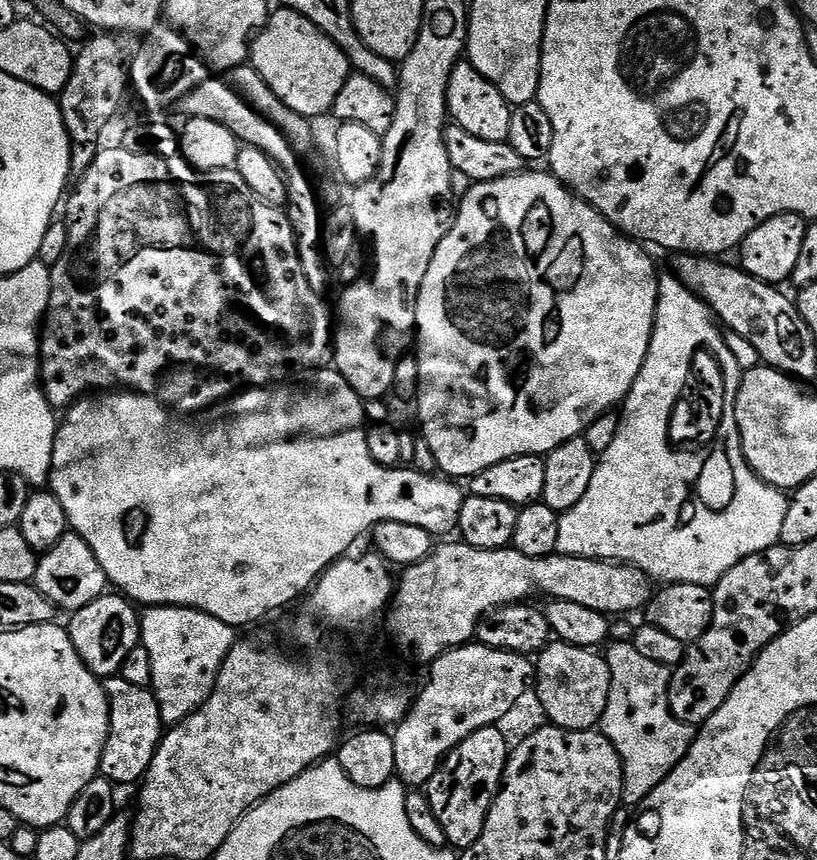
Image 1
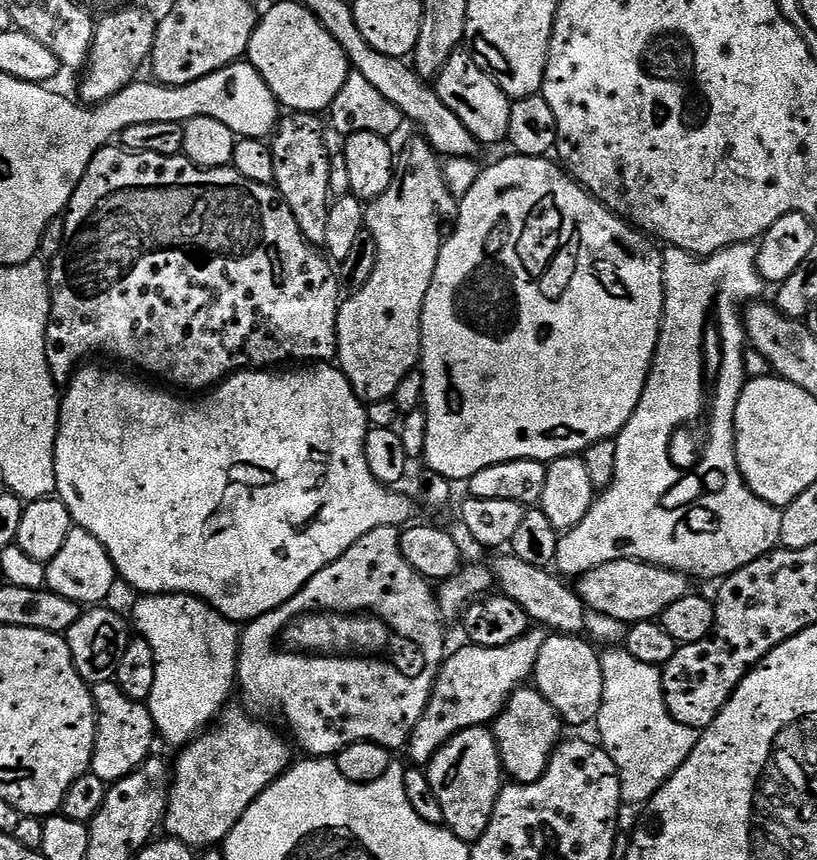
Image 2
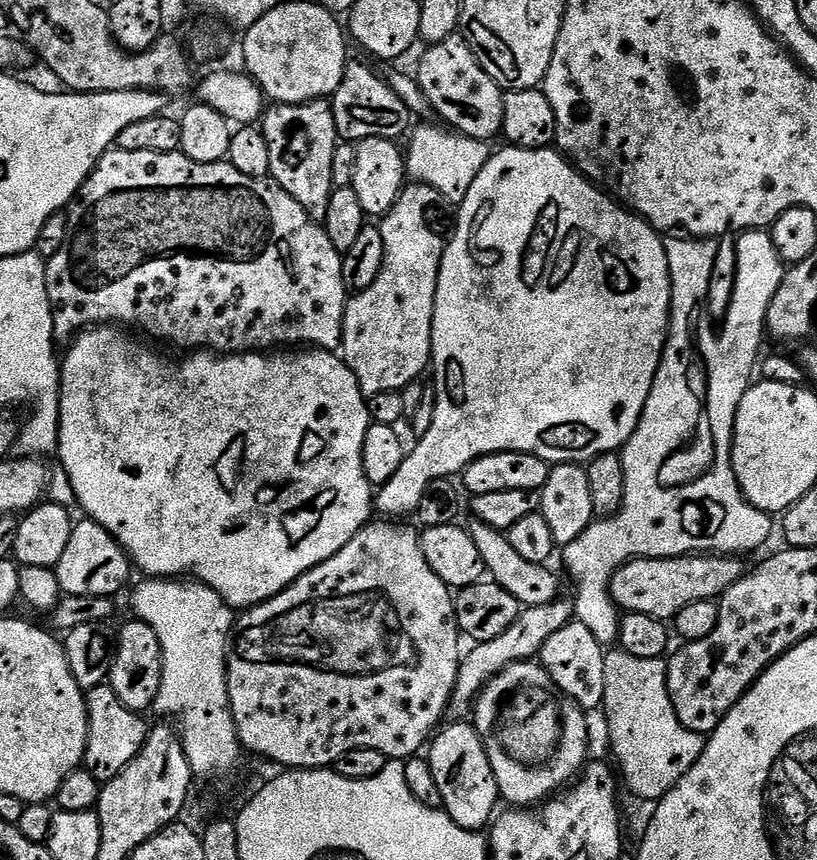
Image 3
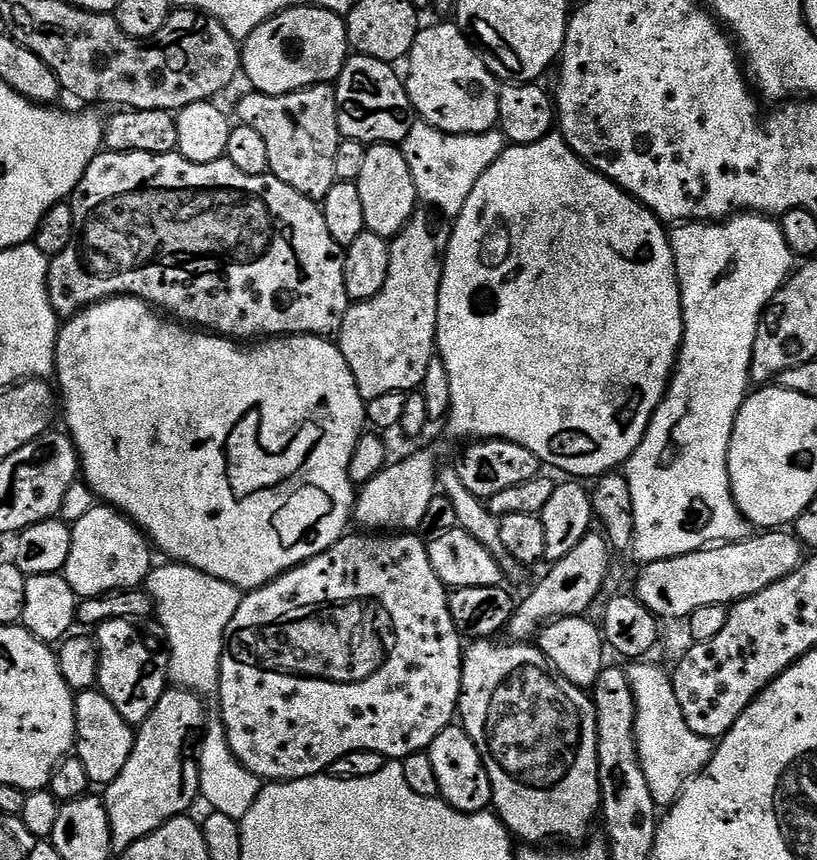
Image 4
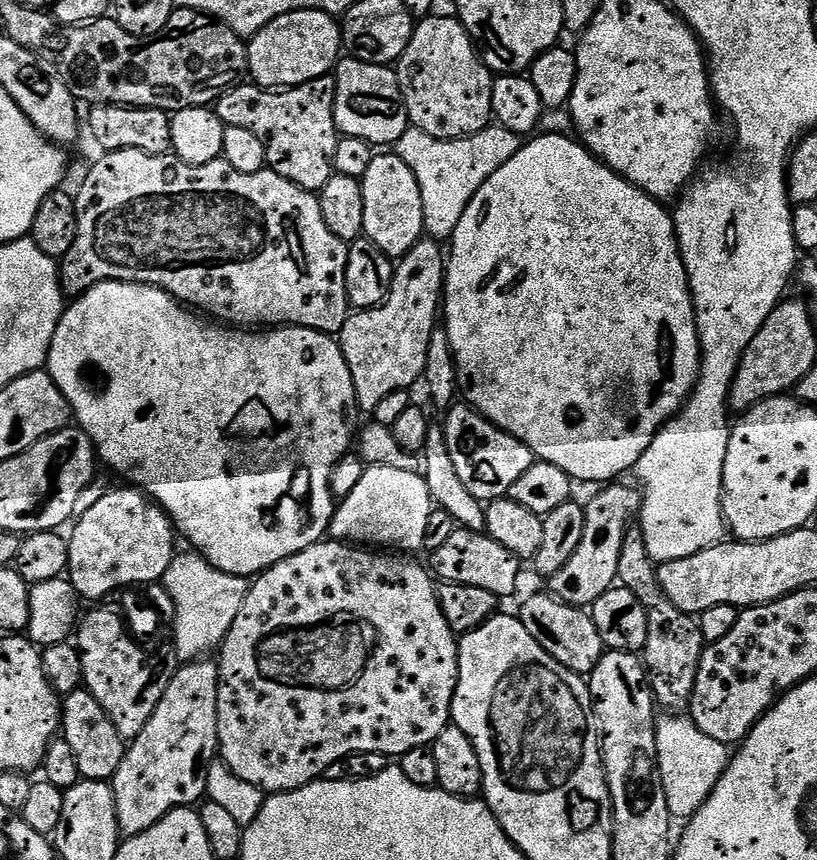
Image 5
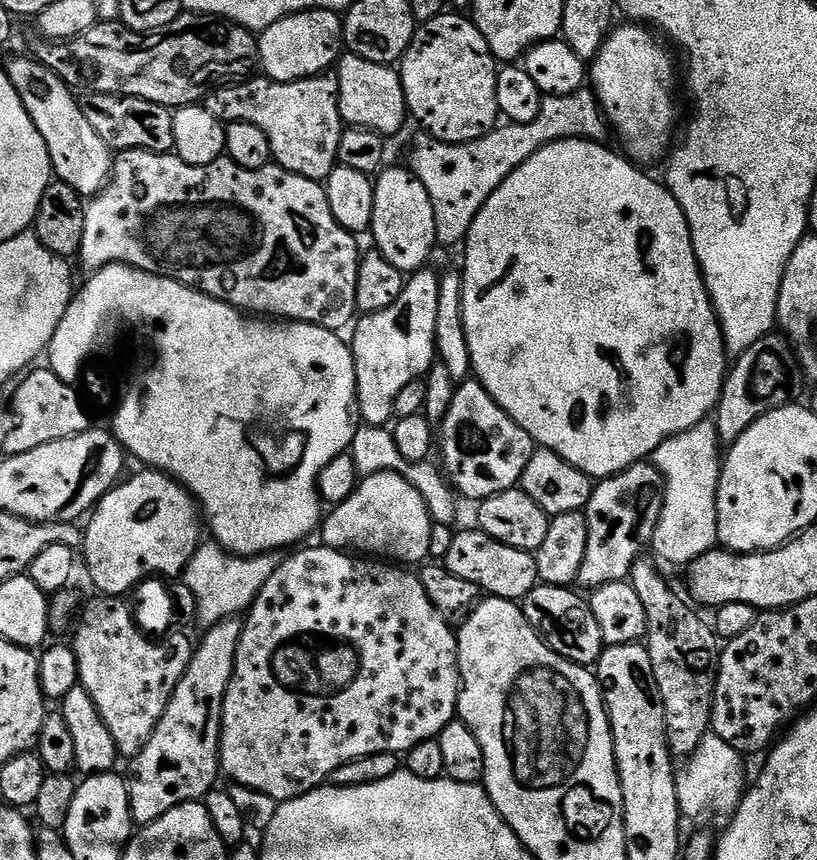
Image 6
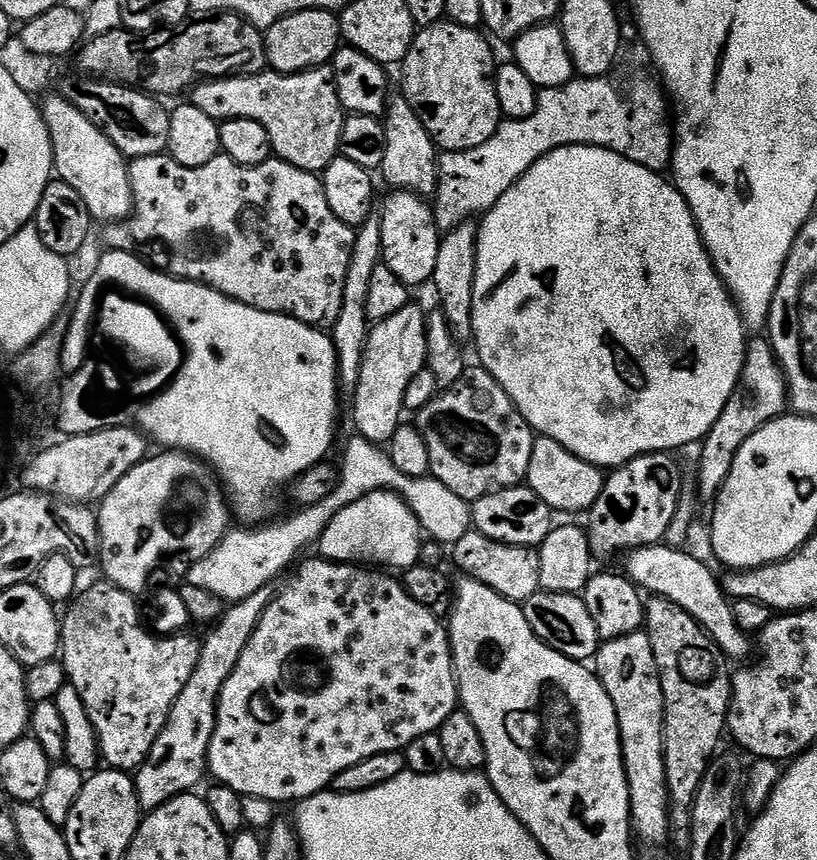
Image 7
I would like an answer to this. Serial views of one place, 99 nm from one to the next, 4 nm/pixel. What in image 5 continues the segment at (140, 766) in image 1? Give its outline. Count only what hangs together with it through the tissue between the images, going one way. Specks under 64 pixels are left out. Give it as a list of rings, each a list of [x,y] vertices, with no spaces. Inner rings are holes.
[[[81,687],[76,692],[69,692],[62,700],[62,738],[70,742],[70,750],[74,750],[74,758],[78,761],[78,770],[81,777],[86,780],[106,780],[111,781],[112,775],[122,766],[122,758],[126,751],[125,737],[121,736],[120,731],[110,722],[110,714],[98,706],[98,698],[90,694],[88,689]]]

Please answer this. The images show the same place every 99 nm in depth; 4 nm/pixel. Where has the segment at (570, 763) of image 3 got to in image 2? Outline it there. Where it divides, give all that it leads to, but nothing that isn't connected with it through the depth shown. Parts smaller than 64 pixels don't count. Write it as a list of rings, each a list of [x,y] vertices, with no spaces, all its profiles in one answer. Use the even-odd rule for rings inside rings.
[[[532,686],[517,688],[504,711],[494,721],[494,735],[496,744],[500,747],[503,771],[507,775],[509,772],[513,781],[522,784],[542,778],[552,753],[562,739],[560,728],[562,729],[562,721],[559,714],[541,692]]]

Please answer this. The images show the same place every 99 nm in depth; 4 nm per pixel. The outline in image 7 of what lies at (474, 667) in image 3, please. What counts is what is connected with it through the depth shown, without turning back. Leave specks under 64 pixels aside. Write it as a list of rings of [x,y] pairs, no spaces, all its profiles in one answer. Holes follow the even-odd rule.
[[[649,454],[639,456],[615,469],[605,479],[602,486],[602,494],[598,494],[598,500],[586,514],[586,531],[590,550],[597,561],[608,560],[611,556],[627,554],[636,551],[637,548],[649,548],[652,544],[659,544],[667,537],[668,526],[676,513],[676,507],[680,504],[682,489],[680,489],[680,470],[668,454]]]

